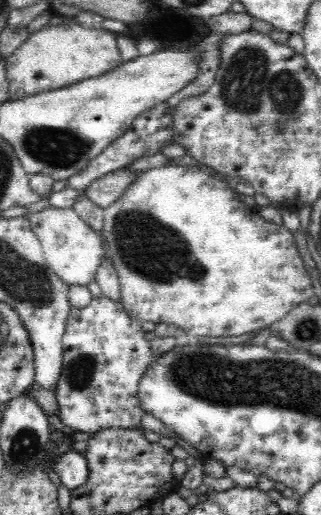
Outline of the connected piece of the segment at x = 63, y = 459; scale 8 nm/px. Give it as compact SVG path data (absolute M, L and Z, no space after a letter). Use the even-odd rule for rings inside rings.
M73 450L60 456L56 461L54 471L58 473L62 486L74 490L83 487L88 483L88 470L86 456Z

